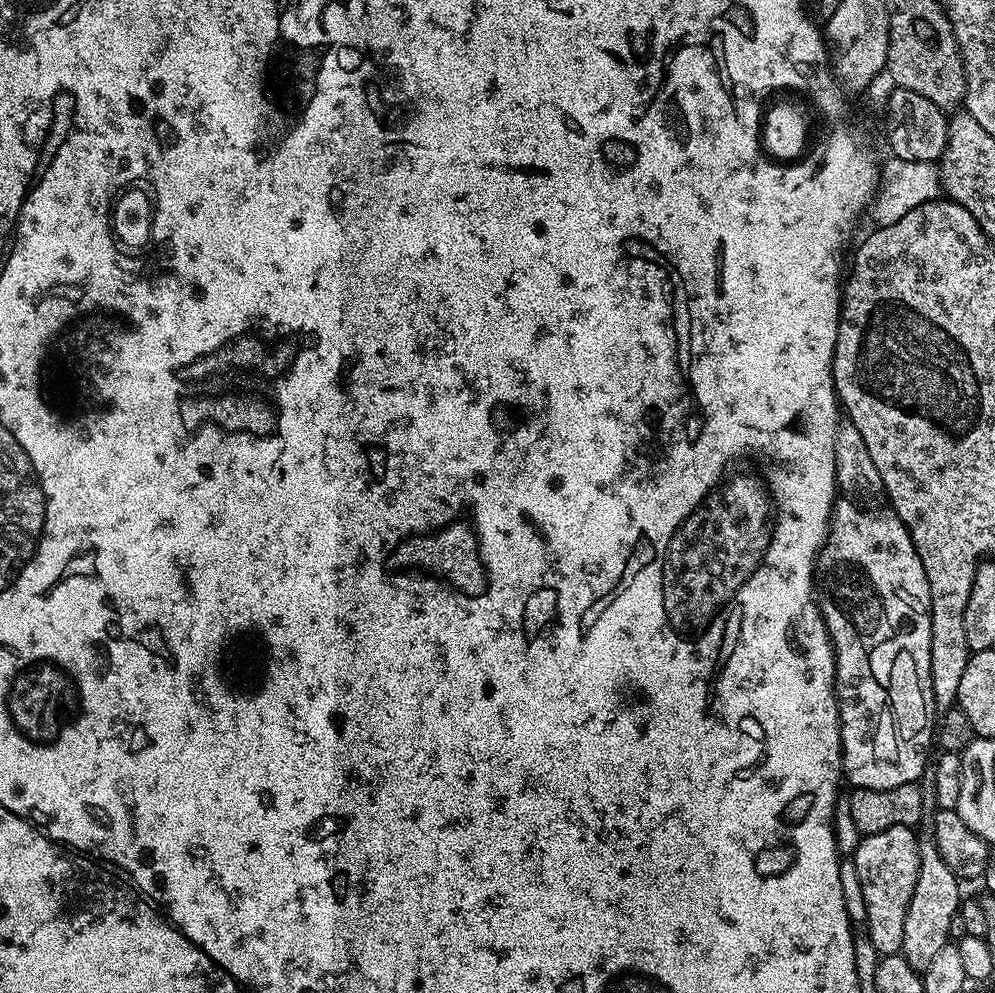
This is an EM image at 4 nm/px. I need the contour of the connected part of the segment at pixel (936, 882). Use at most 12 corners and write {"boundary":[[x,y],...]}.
{"boundary":[[931,831],[917,835],[918,882],[899,955],[921,974],[950,943],[961,881]]}

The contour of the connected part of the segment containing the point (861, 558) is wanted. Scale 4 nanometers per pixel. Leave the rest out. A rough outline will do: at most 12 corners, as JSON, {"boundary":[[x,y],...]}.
{"boundary":[[834,505],[818,603],[843,775],[917,783],[938,720],[906,526]]}

